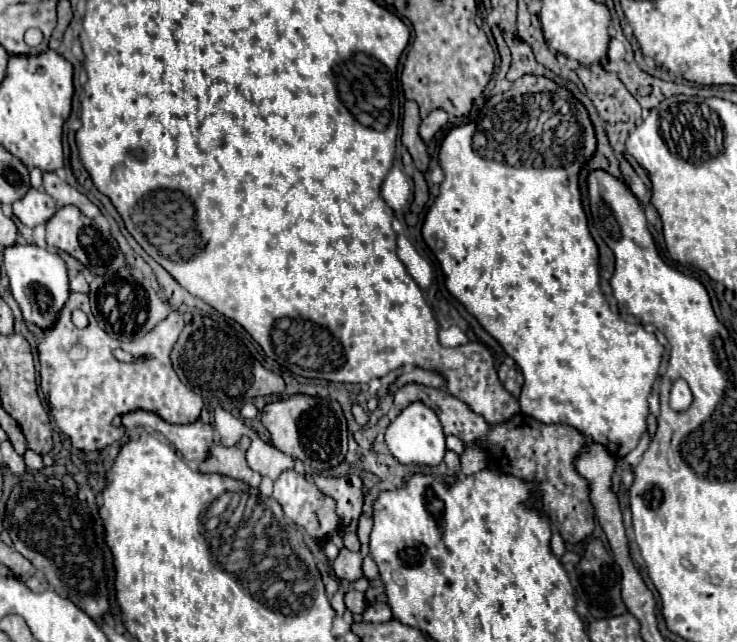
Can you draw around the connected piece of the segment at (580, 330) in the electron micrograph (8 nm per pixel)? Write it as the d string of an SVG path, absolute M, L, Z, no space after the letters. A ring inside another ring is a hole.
M522 76L516 82L512 82L508 92L502 92L488 100L488 112L482 120L452 128L448 136L444 138L440 146L440 166L444 170L444 182L440 184L438 198L434 200L434 204L430 206L426 214L426 220L422 226L422 238L426 240L426 244L430 246L430 250L440 262L446 288L450 290L450 294L466 306L466 310L484 326L484 330L492 338L500 342L506 354L512 356L516 364L520 366L524 374L524 386L520 392L522 412L544 424L576 426L586 438L606 446L606 450L612 456L624 458L630 450L638 446L640 436L646 432L646 418L650 414L648 396L658 376L664 346L656 340L654 334L646 332L642 326L628 324L618 314L614 314L602 294L596 242L588 230L588 218L582 206L582 194L578 186L580 170L594 156L594 152L596 152L596 132L594 132L594 124L588 116L586 106L578 98L574 98L574 94L568 88L556 84L554 80L546 76Z

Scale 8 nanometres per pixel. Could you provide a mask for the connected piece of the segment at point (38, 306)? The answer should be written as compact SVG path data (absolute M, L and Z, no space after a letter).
M16 244L4 250L4 268L10 278L10 292L18 302L18 306L22 308L24 320L40 330L52 328L70 296L70 284L64 260L58 254L48 252L40 246Z

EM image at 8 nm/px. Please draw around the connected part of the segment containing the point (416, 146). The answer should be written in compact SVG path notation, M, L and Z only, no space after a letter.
M408 100L404 104L404 120L402 120L402 144L408 148L412 160L414 160L414 166L420 170L420 172L426 172L428 170L428 164L430 164L430 158L428 158L428 152L426 152L426 144L422 142L422 138L418 136L418 126L420 126L420 112L418 112L418 104Z

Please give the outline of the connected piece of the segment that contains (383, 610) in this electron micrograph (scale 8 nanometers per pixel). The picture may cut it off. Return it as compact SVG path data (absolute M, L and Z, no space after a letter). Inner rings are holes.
M376 602L376 604L366 606L366 612L362 618L364 618L364 622L388 622L388 620L392 620L392 610L384 602Z

